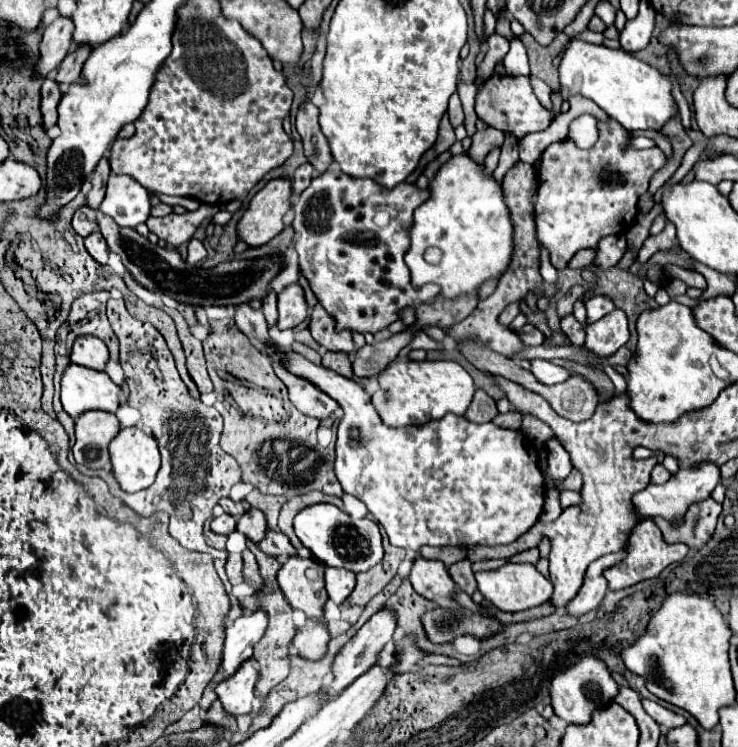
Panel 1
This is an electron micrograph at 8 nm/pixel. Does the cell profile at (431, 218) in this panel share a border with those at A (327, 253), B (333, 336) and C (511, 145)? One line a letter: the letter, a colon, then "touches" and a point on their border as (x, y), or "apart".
A: touches (406, 252)
B: apart
C: touches (496, 179)

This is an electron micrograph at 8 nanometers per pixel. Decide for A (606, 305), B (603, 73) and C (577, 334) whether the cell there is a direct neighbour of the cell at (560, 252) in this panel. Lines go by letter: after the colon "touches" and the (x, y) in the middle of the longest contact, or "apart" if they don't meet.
A: apart
B: touches (619, 123)
C: apart

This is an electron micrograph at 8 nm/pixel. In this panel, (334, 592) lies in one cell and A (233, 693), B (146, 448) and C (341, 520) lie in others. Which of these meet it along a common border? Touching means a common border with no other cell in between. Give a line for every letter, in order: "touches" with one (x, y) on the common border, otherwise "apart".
A: apart
B: apart
C: touches (341, 568)

